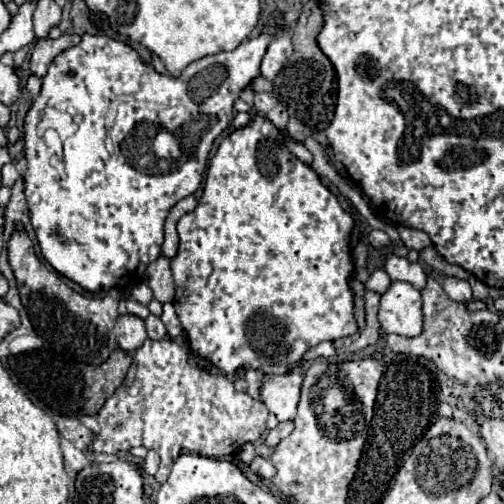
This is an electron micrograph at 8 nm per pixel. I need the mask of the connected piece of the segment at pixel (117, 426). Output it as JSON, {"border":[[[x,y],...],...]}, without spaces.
{"border":[[[146,339],[140,349],[136,349],[132,365],[124,383],[116,389],[112,397],[106,399],[102,411],[98,413],[100,433],[94,437],[92,449],[100,453],[128,451],[130,447],[144,445],[146,449],[156,449],[160,453],[160,467],[156,471],[156,481],[164,483],[168,479],[172,463],[182,453],[198,453],[206,457],[228,457],[242,449],[248,441],[258,441],[266,429],[268,409],[262,401],[252,399],[248,393],[238,393],[226,375],[210,375],[188,363],[188,353],[176,345],[172,339],[152,341]]]}

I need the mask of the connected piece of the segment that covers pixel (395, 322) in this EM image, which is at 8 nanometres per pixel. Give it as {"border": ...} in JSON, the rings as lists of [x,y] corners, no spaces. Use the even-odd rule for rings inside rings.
{"border":[[[392,283],[390,289],[382,295],[378,317],[386,333],[396,333],[404,337],[422,335],[424,315],[420,291],[416,291],[410,283]]]}

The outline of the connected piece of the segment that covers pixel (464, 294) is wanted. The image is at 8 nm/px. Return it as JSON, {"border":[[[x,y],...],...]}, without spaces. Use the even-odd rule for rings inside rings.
{"border":[[[446,277],[444,281],[444,291],[448,293],[448,297],[452,297],[454,301],[464,301],[468,303],[472,299],[472,289],[464,279],[458,277]]]}

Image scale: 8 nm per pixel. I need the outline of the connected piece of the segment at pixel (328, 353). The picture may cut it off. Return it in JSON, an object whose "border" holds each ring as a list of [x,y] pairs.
{"border":[[[320,343],[320,345],[314,347],[304,359],[316,361],[316,359],[330,359],[330,357],[334,357],[334,355],[336,355],[336,347],[334,347],[332,343]]]}

